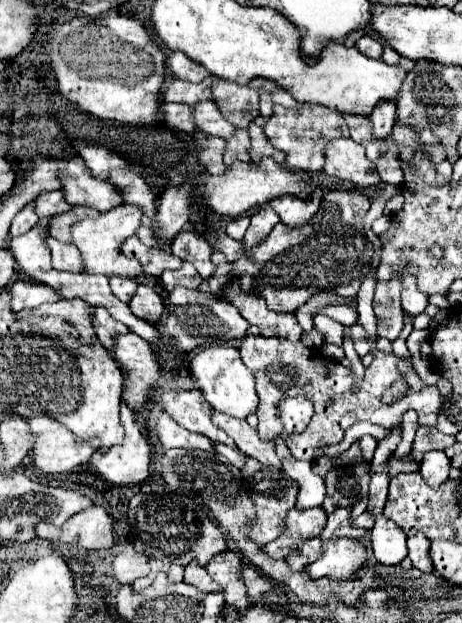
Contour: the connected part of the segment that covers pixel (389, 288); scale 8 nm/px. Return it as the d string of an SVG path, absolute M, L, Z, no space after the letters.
M391 279L391 283L377 283L373 299L379 337L387 337L389 341L395 341L403 329L403 311L399 309L399 281L401 279Z

